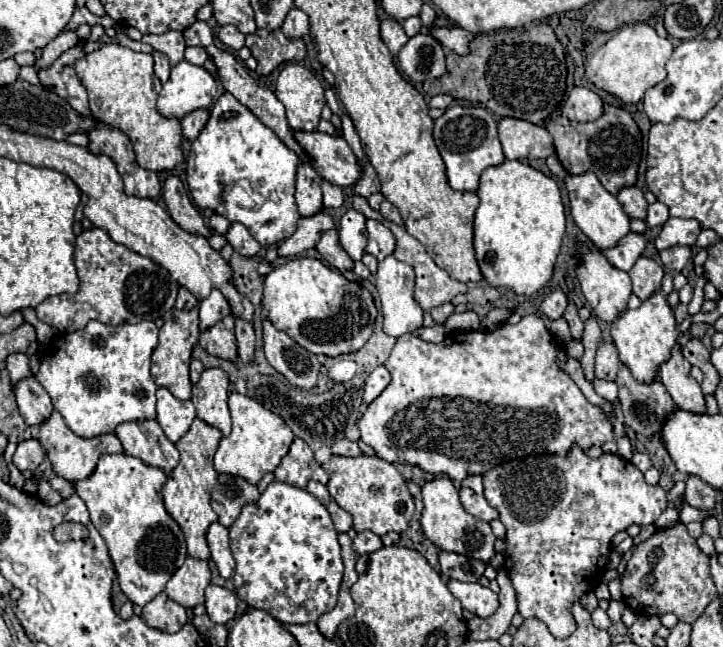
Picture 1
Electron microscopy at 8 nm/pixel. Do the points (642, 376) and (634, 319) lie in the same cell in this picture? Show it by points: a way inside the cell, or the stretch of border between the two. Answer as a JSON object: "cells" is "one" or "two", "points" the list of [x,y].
{"cells":"one","points":[[635,362]]}

